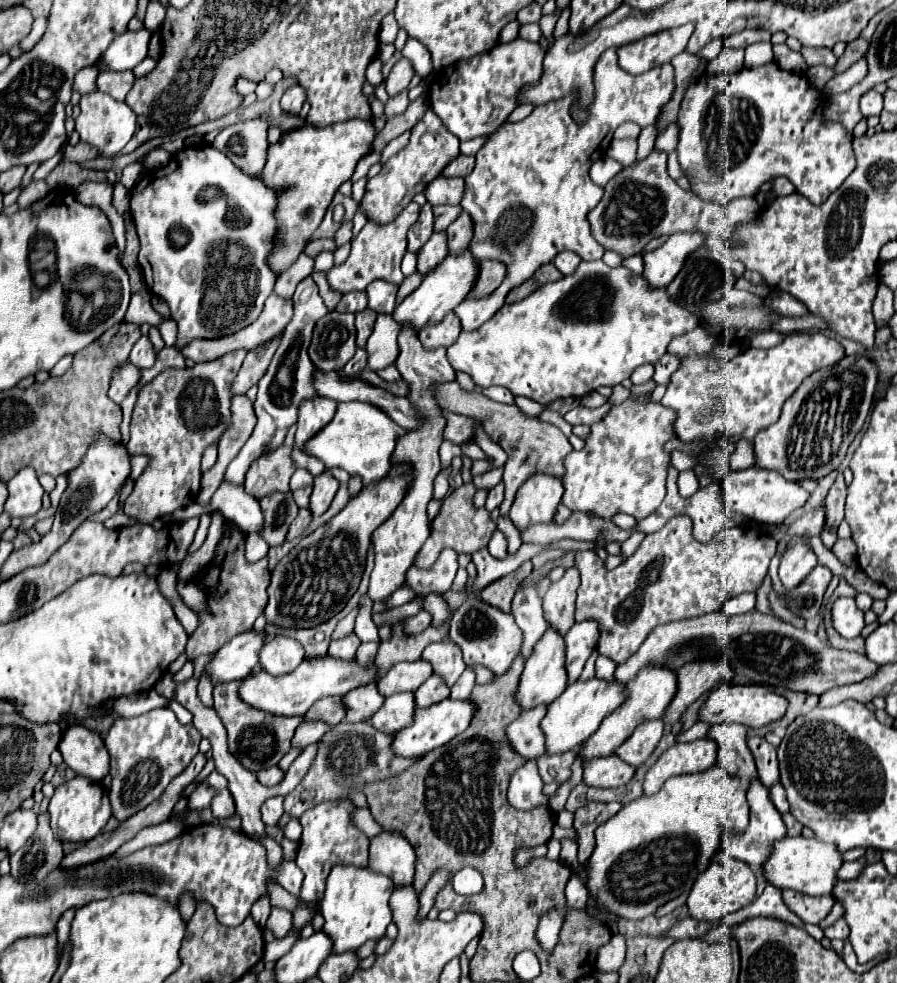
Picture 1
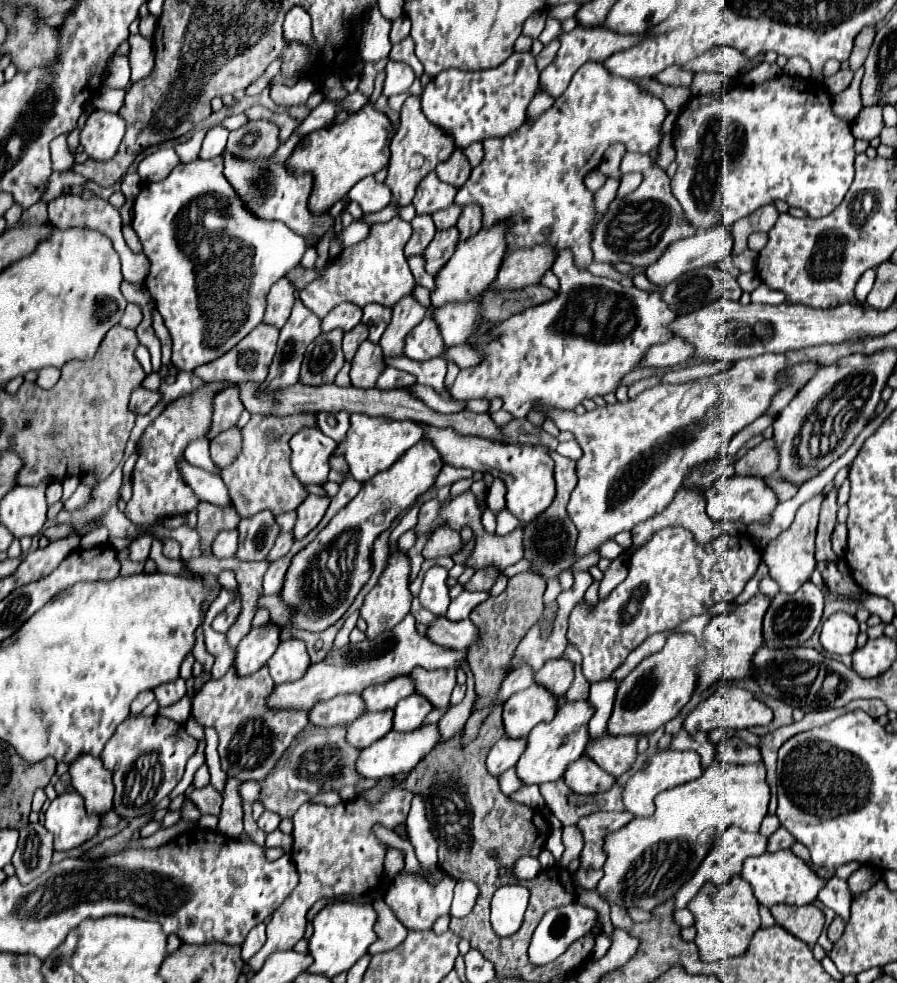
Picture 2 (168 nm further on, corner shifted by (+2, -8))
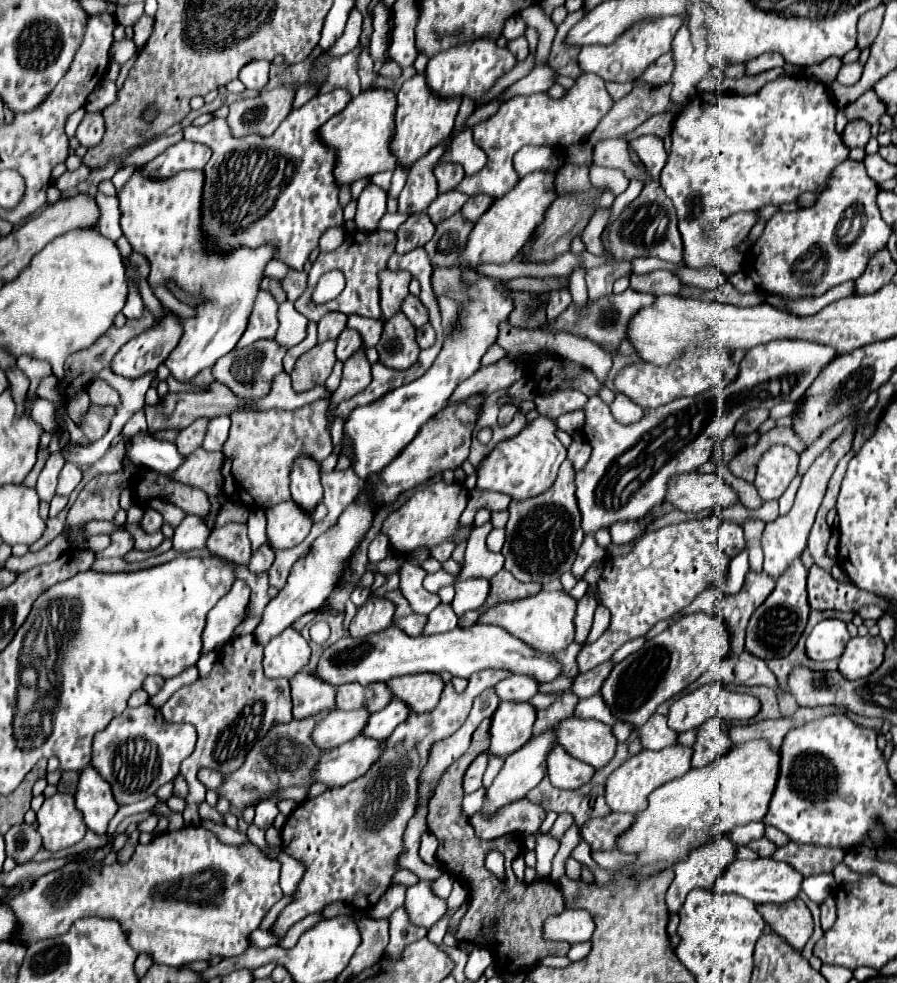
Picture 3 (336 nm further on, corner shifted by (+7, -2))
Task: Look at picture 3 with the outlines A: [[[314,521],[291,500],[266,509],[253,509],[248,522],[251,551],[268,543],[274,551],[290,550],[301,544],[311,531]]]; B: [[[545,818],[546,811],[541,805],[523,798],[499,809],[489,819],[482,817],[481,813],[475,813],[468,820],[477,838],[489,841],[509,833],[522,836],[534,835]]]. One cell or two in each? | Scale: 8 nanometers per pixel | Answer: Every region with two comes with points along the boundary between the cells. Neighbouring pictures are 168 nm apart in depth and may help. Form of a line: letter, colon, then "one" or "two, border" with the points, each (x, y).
A: two, border (265, 509), (265, 526), (267, 542)
B: one

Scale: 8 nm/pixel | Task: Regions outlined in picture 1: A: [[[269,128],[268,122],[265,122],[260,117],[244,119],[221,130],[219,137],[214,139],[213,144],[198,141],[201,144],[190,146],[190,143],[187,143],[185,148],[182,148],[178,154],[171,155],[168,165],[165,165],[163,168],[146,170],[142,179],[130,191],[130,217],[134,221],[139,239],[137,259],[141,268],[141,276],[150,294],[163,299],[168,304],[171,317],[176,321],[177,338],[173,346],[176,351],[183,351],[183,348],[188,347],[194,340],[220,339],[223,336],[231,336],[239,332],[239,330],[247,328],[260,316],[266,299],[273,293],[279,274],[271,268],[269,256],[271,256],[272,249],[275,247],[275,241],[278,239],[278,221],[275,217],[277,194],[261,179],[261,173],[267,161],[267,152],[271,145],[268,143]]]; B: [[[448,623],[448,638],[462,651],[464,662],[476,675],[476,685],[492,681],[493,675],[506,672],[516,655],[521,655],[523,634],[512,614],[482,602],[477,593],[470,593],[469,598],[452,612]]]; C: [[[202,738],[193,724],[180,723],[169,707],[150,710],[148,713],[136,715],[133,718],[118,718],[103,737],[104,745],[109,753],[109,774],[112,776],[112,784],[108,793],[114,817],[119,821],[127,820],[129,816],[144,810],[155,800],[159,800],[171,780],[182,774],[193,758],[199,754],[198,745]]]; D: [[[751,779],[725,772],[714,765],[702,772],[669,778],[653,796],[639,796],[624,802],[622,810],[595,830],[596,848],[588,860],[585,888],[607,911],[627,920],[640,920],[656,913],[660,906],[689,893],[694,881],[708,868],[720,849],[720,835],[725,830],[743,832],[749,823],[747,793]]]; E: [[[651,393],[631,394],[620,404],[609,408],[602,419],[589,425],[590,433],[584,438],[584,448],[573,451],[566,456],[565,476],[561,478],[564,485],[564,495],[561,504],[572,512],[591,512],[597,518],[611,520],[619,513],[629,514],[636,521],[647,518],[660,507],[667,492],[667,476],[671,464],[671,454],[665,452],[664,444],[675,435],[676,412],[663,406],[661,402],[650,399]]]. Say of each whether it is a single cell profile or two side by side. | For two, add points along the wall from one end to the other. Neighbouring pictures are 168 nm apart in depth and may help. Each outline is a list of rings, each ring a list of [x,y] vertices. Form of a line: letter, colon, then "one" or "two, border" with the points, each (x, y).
A: two, border (211, 144), (213, 147), (218, 148), (235, 165), (250, 175), (260, 177)
B: two, border (469, 667), (475, 663), (480, 663), (492, 675)
C: one
D: one
E: one

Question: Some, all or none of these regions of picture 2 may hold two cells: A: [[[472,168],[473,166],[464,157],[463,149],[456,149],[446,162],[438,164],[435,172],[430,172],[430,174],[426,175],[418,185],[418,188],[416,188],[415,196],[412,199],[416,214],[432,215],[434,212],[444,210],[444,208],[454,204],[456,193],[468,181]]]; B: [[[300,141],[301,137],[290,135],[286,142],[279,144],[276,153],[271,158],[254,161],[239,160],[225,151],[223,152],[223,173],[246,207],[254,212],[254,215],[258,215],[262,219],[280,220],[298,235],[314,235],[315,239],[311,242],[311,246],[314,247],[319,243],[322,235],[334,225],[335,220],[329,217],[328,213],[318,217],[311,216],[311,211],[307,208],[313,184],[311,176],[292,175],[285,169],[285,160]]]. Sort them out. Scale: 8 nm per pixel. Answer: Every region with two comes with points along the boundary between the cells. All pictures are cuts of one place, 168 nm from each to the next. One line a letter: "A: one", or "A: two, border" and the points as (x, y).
A: two, border (435, 171), (442, 181), (453, 185), (457, 189)
B: one

